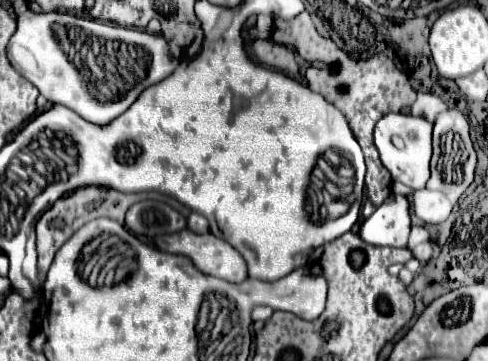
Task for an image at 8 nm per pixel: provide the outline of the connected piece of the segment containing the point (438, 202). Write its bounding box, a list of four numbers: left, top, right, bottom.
[413,189,453,225]

